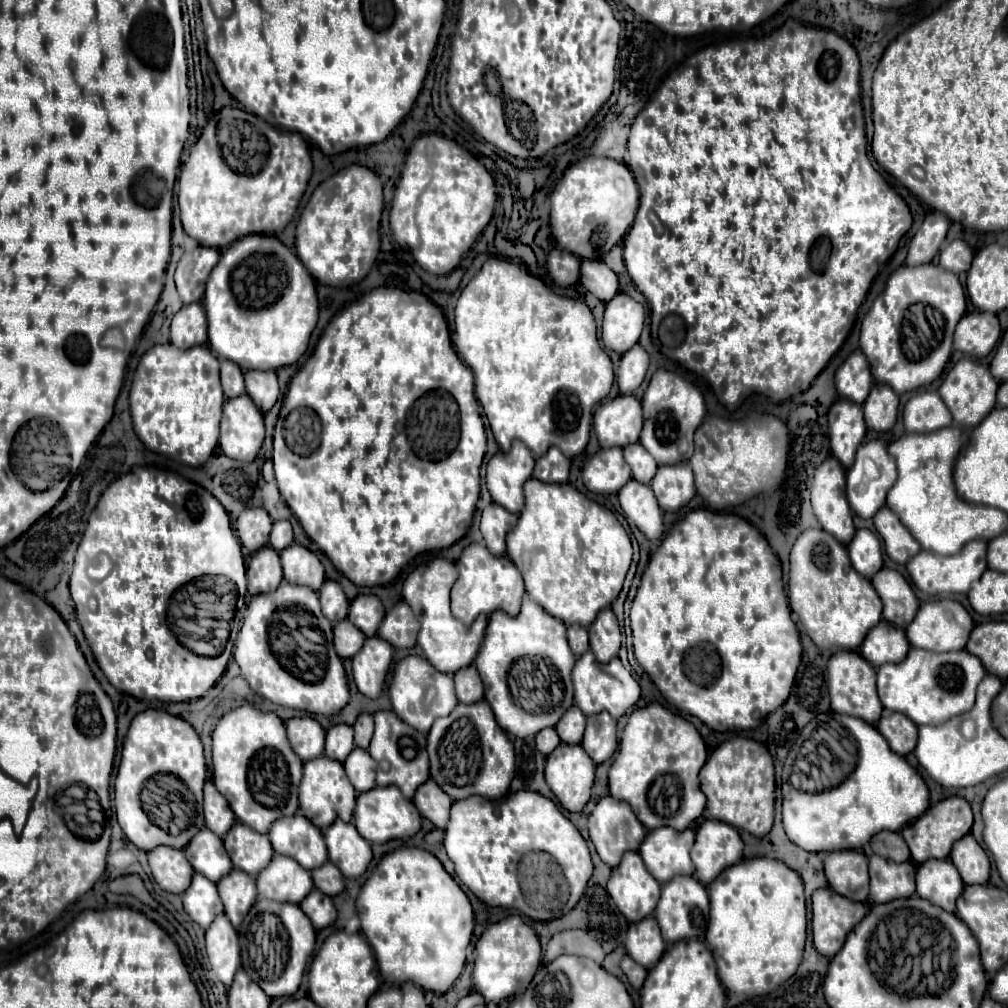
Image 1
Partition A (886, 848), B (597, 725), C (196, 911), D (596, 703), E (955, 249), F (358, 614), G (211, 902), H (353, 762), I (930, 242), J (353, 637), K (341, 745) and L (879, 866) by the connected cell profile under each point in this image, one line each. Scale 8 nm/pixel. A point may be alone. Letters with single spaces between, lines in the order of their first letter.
A
B
C G
D
E
F
H
I
J
K
L

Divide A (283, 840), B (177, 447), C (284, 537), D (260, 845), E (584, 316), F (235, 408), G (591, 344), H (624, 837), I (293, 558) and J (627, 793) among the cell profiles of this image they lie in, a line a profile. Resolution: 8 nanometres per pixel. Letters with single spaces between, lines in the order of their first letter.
A
B
C
D
E G
F
H
I
J

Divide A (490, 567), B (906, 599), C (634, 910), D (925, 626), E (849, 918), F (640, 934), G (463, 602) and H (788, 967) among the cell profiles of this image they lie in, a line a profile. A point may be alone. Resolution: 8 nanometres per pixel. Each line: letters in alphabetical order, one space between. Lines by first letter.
A G
B
C
D
E
F
H

